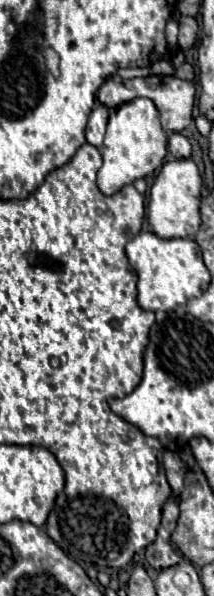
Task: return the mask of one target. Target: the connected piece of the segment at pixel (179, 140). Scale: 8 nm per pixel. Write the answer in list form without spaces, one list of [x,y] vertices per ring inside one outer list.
[[[175,132],[175,134],[169,136],[169,152],[171,152],[177,160],[189,158],[189,156],[191,156],[191,142],[189,142],[183,134]]]

